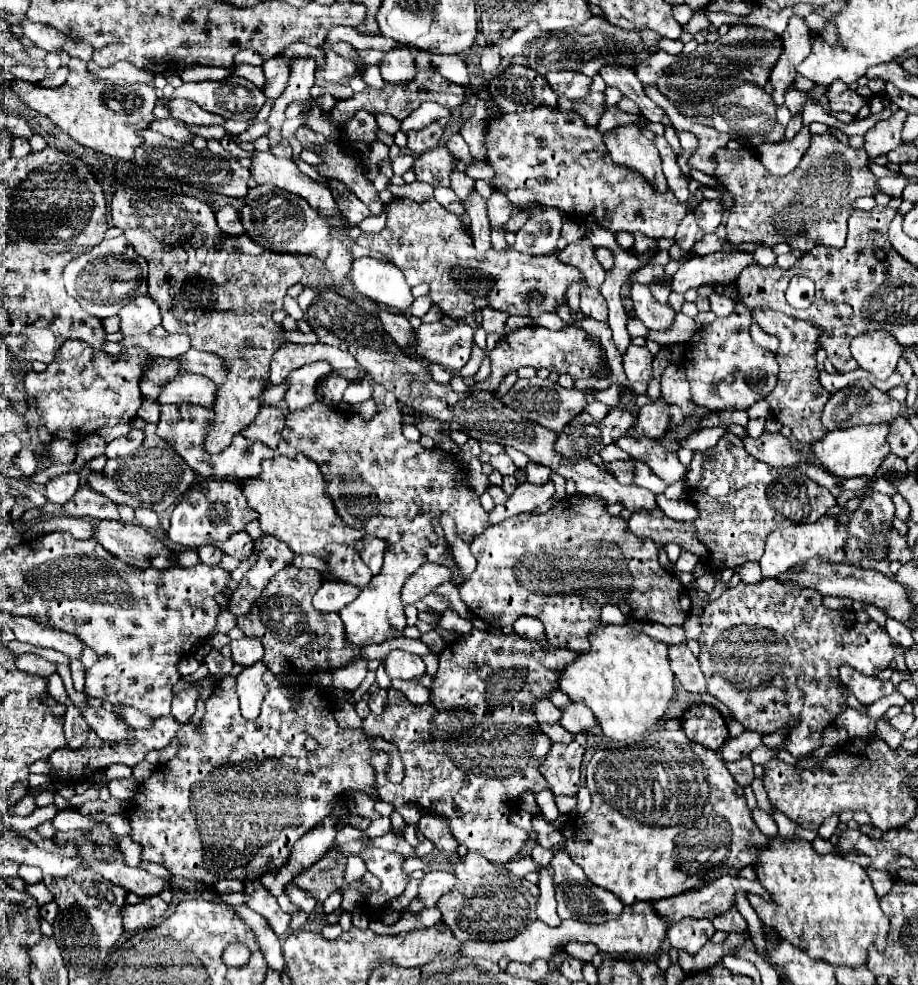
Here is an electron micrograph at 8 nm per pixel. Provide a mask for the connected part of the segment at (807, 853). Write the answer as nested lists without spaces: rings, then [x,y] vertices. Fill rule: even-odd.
[[[780,835],[770,839],[766,845],[758,847],[758,859],[752,863],[760,885],[770,893],[770,901],[764,901],[762,907],[754,907],[764,925],[774,927],[782,939],[792,945],[798,945],[814,959],[822,959],[834,967],[860,967],[868,959],[868,945],[876,945],[880,951],[886,945],[888,919],[880,909],[880,901],[872,889],[872,883],[866,871],[842,859],[840,855],[820,855],[804,839],[782,839]]]

